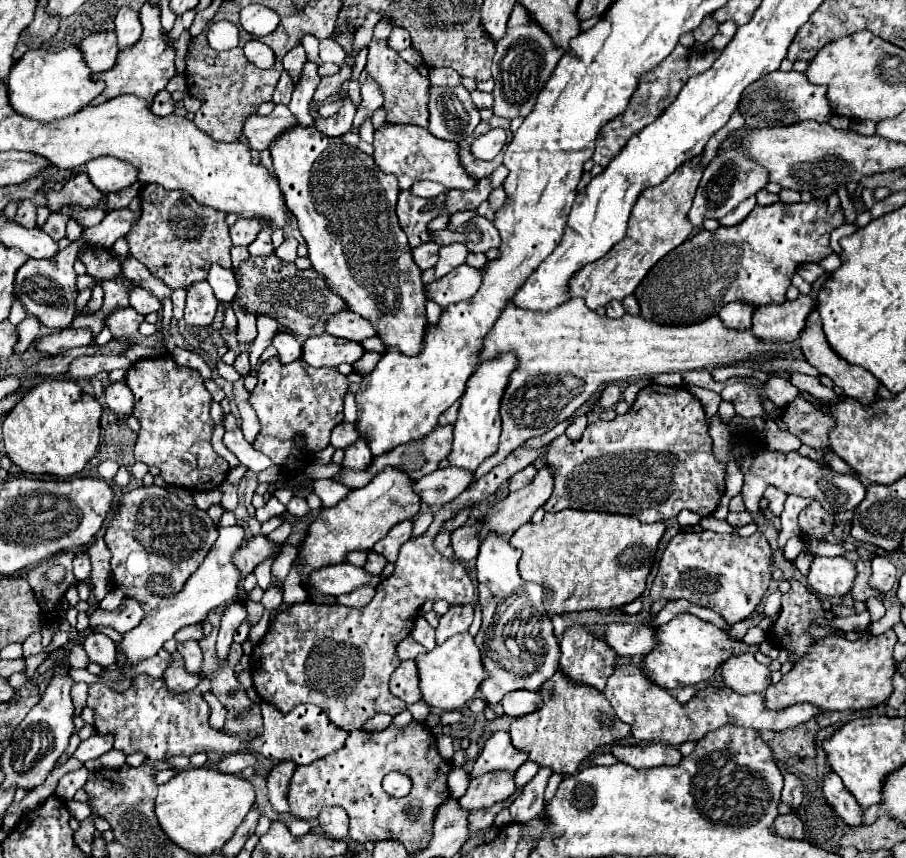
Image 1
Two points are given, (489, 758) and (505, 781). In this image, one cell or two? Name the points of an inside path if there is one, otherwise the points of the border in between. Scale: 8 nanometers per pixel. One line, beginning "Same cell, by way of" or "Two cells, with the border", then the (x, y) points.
Two cells, with the border (470, 779), (476, 778), (477, 776), (482, 776), (487, 772), (501, 770), (515, 771)

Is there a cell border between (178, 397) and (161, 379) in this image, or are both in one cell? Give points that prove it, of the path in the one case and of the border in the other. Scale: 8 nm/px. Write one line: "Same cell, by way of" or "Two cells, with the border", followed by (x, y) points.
Same cell, by way of (172, 387)

